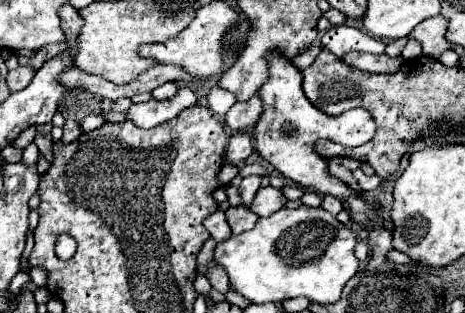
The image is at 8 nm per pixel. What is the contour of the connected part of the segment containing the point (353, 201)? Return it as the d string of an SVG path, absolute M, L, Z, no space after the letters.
M271 52L267 56L269 66L269 78L265 84L257 90L257 96L263 100L263 112L255 124L255 150L273 164L283 176L291 178L299 186L313 190L317 194L331 194L343 202L347 202L347 208L351 212L351 218L363 226L371 228L375 224L375 204L359 198L351 188L347 188L341 180L329 174L327 160L319 158L315 154L315 142L324 139L346 147L359 147L371 140L376 132L376 124L371 114L363 108L353 108L343 112L341 116L327 116L321 110L317 110L305 96L301 88L301 70L291 64L289 58L285 58L279 52Z

